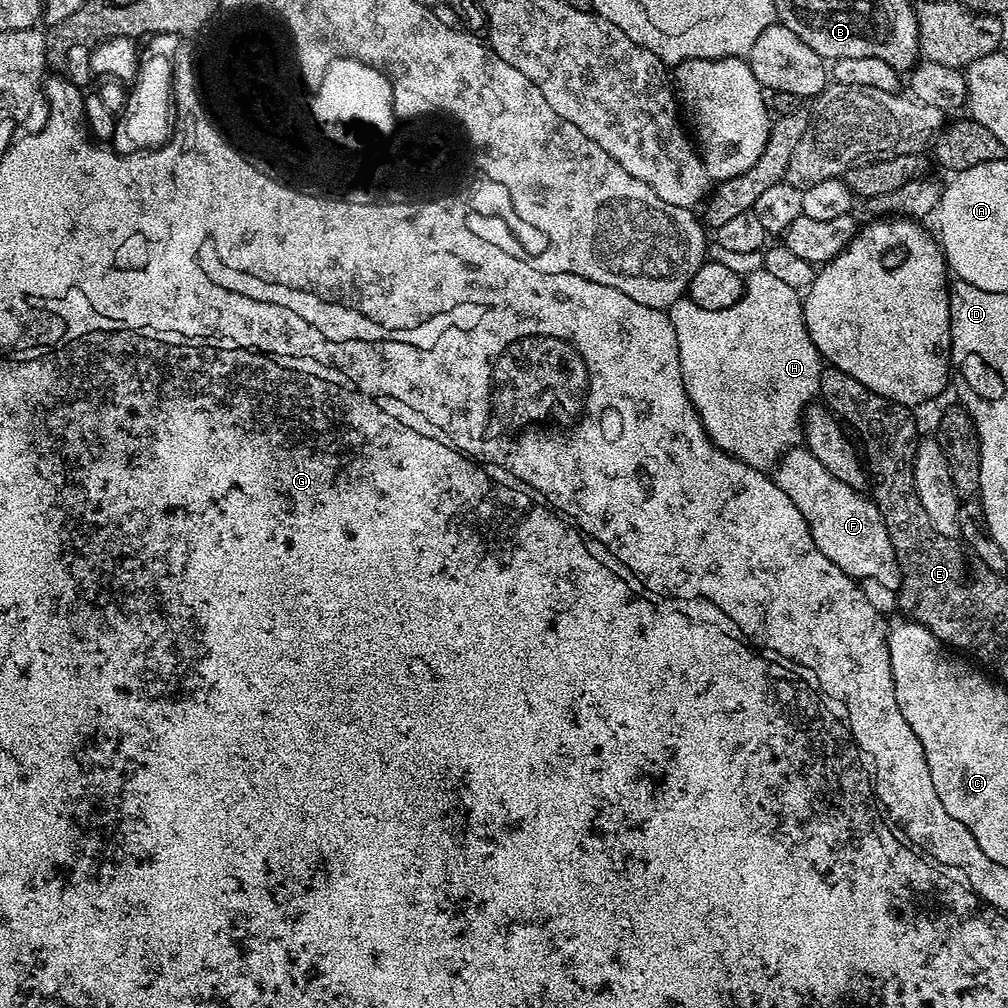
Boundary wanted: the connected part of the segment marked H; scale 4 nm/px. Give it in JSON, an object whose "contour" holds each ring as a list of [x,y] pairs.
{"contour":[[[757,267],[757,272],[752,272],[744,280],[744,292],[740,300],[734,306],[726,310],[702,310],[692,300],[681,298],[675,300],[671,308],[667,309],[670,322],[674,326],[674,334],[678,334],[678,362],[682,370],[682,382],[684,389],[694,410],[700,415],[702,426],[723,452],[728,452],[734,458],[738,458],[743,464],[749,464],[751,468],[768,470],[775,465],[776,461],[797,447],[802,440],[802,421],[804,412],[817,399],[820,391],[820,373],[822,371],[822,357],[820,351],[814,346],[810,334],[806,330],[804,321],[804,301],[798,298],[798,292],[777,279],[776,275],[770,274],[763,267]]]}

